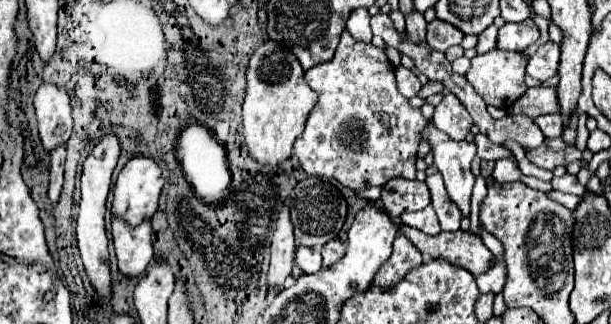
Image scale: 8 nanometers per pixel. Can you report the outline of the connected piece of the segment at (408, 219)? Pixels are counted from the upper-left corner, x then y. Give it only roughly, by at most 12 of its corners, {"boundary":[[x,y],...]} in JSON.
{"boundary":[[433,206],[403,214],[401,222],[425,234],[437,234],[439,222]]}

